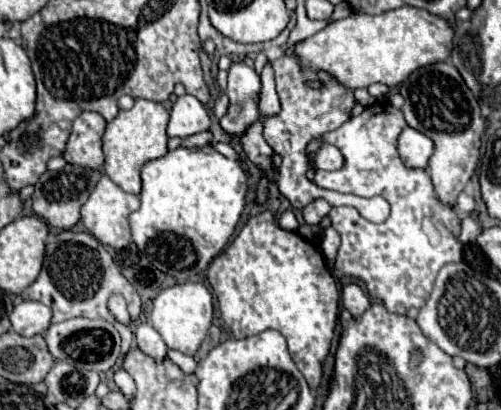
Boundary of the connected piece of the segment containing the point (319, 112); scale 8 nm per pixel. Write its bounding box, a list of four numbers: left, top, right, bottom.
[264,55,390,223]

